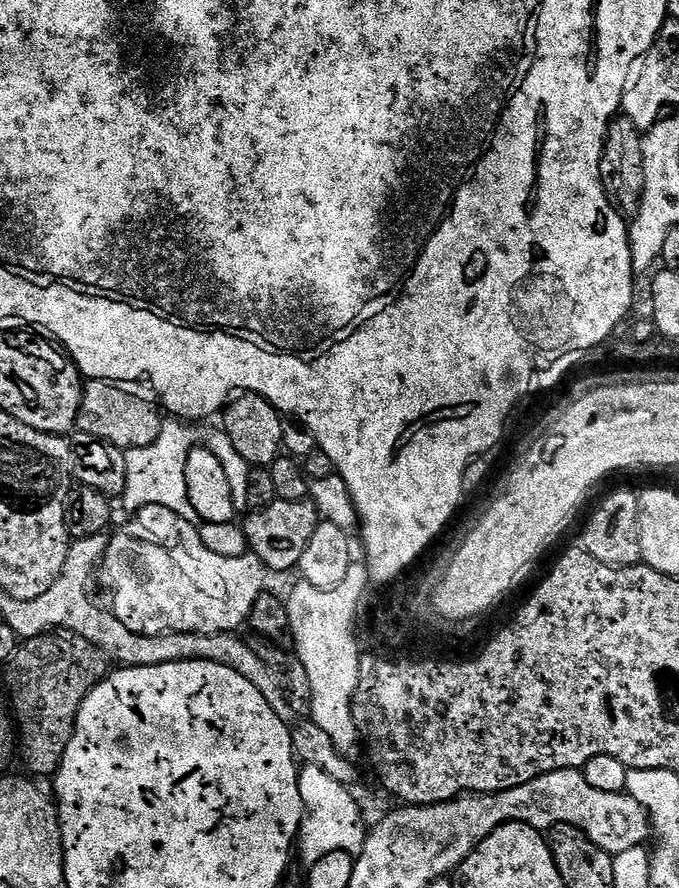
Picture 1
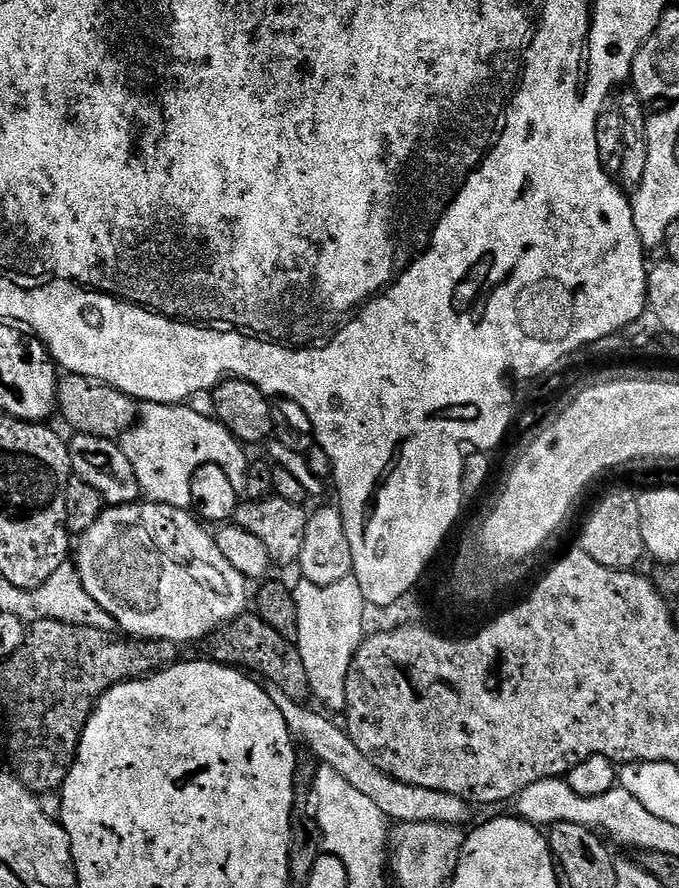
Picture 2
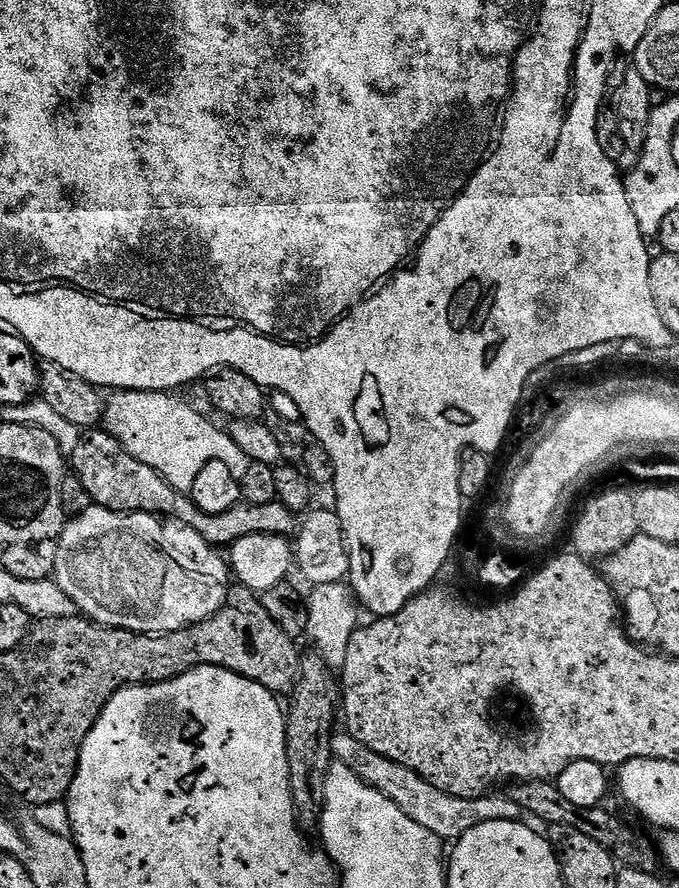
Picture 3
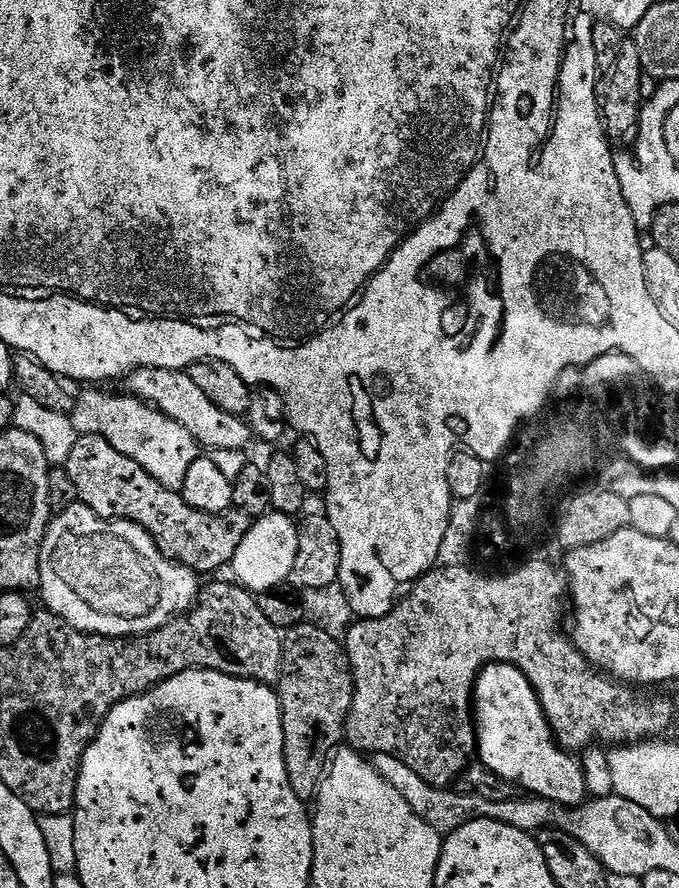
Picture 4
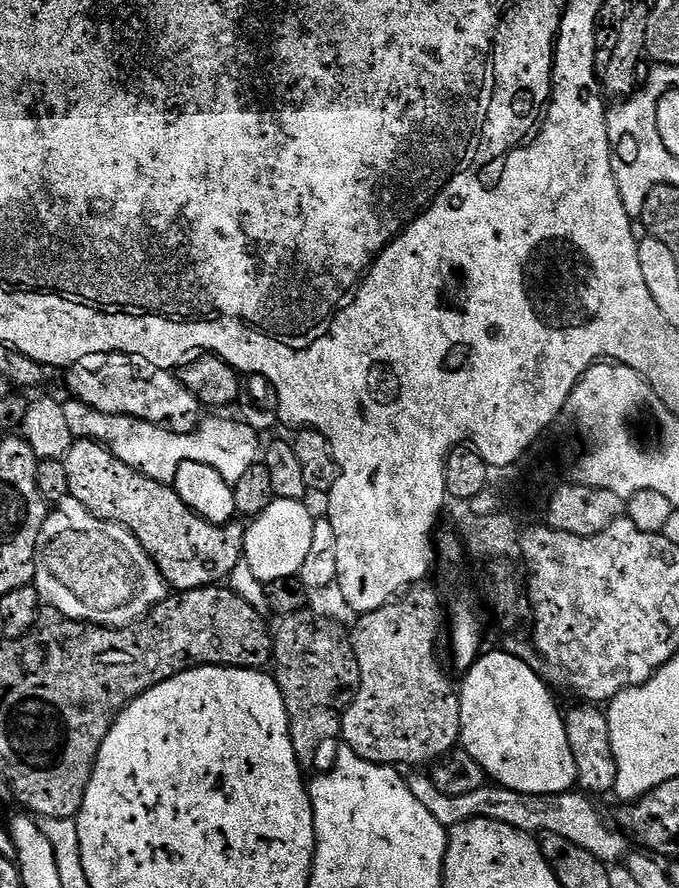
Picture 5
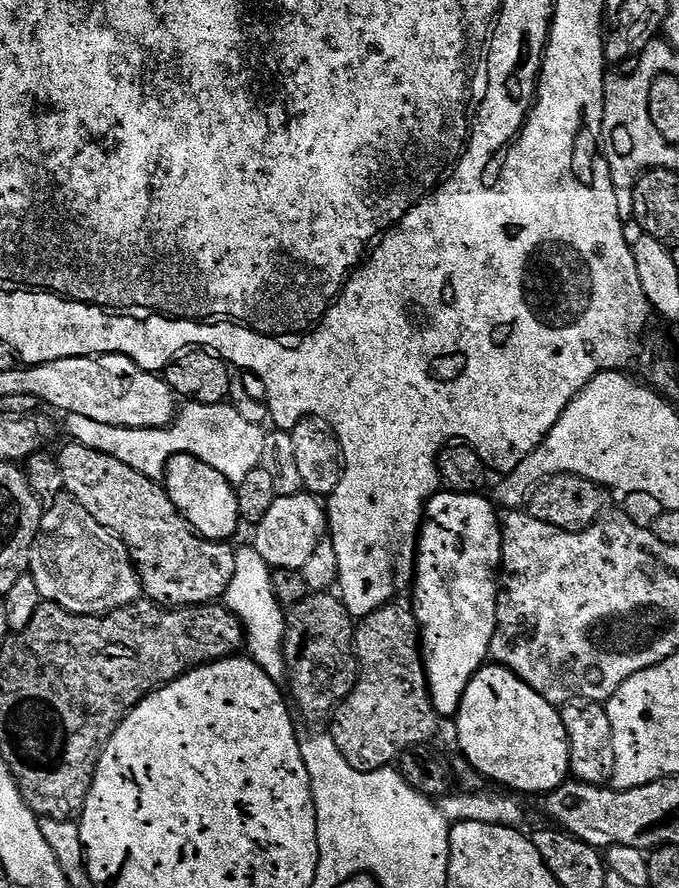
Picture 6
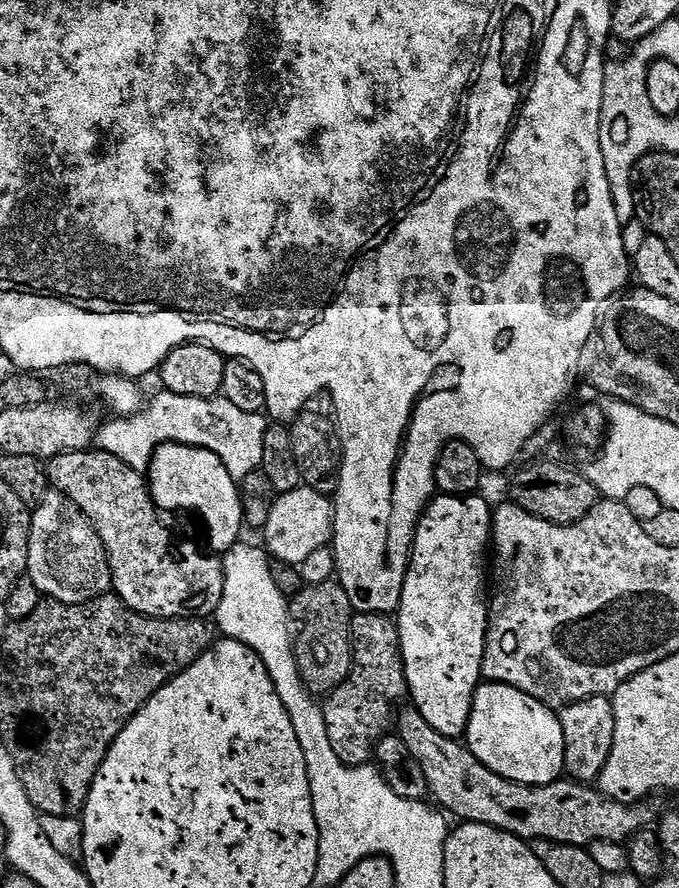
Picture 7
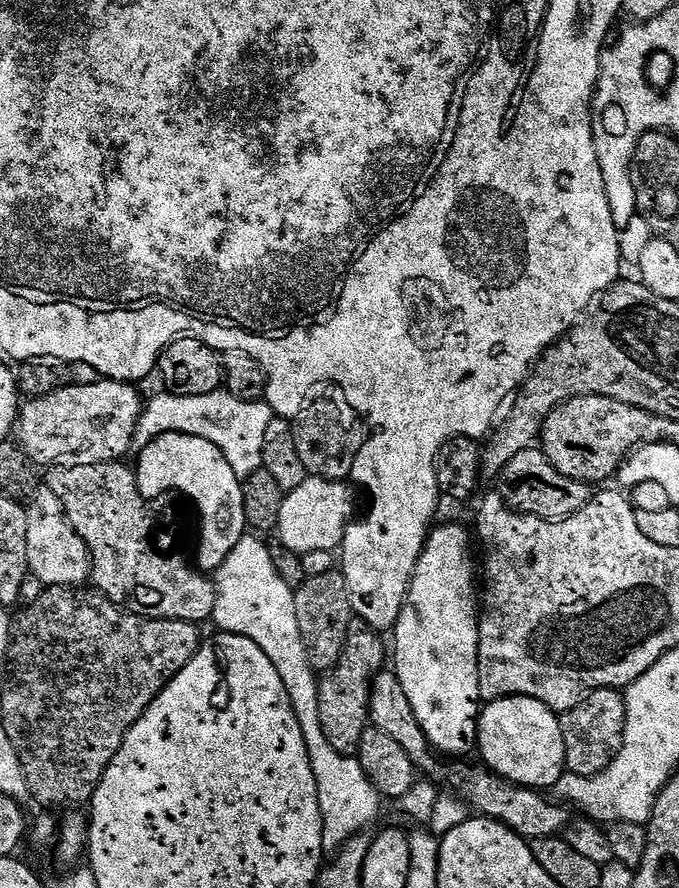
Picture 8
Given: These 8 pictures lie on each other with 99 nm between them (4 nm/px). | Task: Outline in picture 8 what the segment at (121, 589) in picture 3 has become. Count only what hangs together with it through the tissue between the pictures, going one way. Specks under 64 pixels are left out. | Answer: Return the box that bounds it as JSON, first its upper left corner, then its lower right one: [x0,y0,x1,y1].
[26,486,92,588]

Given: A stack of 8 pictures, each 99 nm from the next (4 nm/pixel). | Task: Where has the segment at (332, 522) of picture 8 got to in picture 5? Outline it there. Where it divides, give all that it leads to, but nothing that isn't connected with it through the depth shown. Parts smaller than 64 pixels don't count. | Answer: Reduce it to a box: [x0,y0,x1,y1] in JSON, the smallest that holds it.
[243,498,317,585]

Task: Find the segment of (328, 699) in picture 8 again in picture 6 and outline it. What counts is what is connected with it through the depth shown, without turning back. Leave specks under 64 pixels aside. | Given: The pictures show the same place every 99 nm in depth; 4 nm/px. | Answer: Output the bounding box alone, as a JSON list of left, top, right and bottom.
[330,603,442,772]

